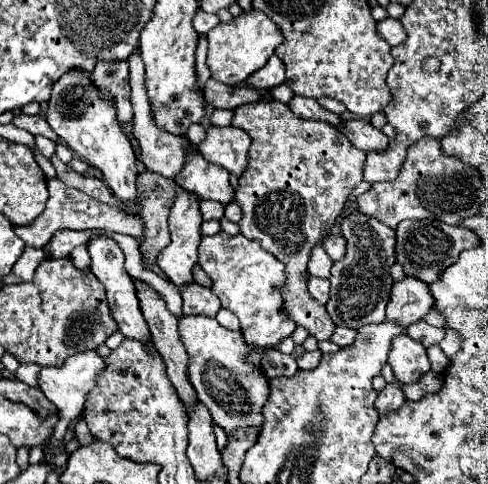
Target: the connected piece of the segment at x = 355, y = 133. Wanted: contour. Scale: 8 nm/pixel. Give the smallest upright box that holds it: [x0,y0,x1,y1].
[343,119,389,151]

